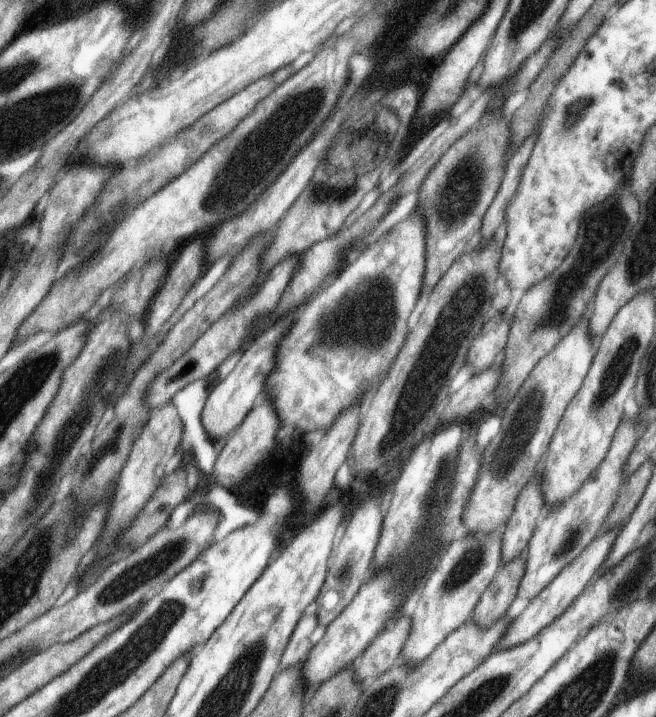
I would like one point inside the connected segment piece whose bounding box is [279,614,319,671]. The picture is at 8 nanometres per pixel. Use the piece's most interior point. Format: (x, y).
(300, 644)

